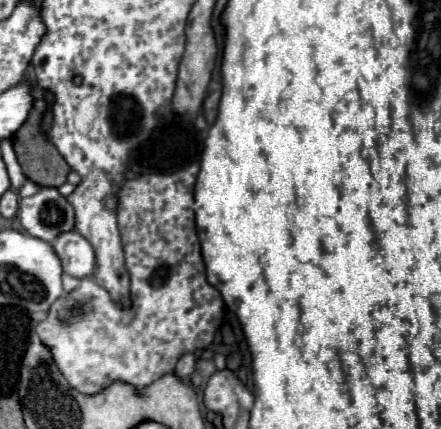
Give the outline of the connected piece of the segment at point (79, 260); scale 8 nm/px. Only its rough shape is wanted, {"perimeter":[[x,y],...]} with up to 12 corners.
{"perimeter":[[76,230],[50,242],[62,270],[92,276],[94,248]]}

